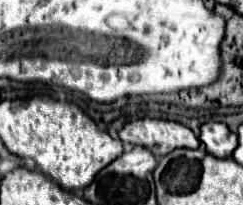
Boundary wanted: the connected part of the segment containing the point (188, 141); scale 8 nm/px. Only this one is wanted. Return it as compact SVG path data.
M135 119L125 123L119 131L119 139L125 145L141 145L147 147L155 155L167 155L177 147L197 149L201 141L193 135L193 131L177 121L165 119Z

